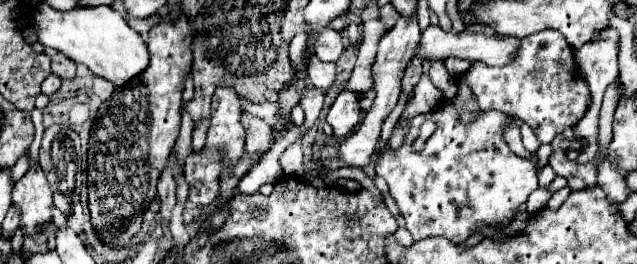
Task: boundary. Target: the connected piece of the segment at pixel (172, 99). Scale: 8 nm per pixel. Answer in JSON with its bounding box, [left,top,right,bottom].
[88,16,192,248]

